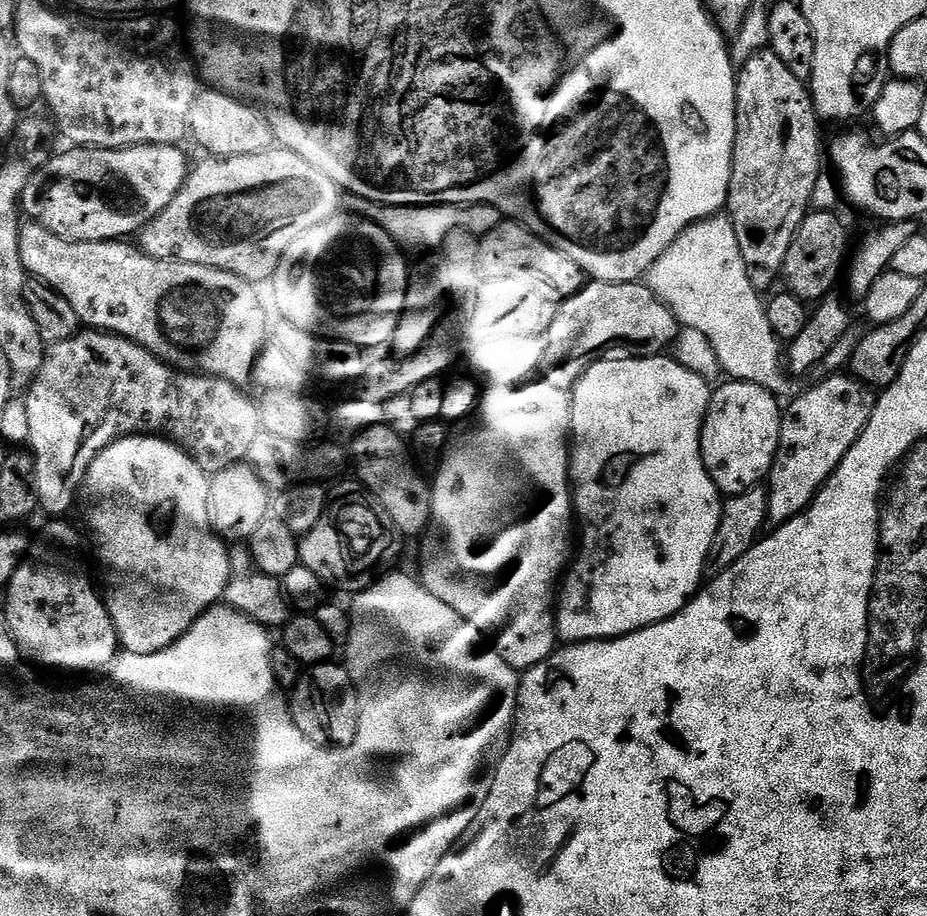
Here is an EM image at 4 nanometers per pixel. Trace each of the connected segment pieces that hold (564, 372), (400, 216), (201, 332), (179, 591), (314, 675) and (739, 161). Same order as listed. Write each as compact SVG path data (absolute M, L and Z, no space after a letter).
M588 282L584 287L580 289L578 294L574 294L568 300L560 301L556 312L551 313L550 319L546 324L546 331L543 333L544 344L542 340L542 380L543 383L550 386L558 386L558 390L571 390L575 388L577 382L582 378L582 374L586 374L586 370L589 366L596 363L598 360L603 360L608 357L629 357L629 356L654 356L663 353L665 350L671 349L676 343L676 337L680 335L682 328L676 319L676 315L670 311L660 299L658 299L644 282L633 282L630 284L606 284L603 282Z
M341 195L340 207L345 213L355 214L372 221L397 244L408 248L436 248L443 245L444 239L454 231L471 229L473 233L483 234L490 228L496 228L502 222L500 209L491 206L472 206L461 211L456 206L421 206L418 208L393 208L390 204L375 204L361 196Z
M28 222L20 229L20 262L29 277L48 285L72 307L73 317L81 325L97 332L121 336L131 344L145 348L150 355L163 360L177 372L215 376L237 386L247 385L251 381L256 358L266 344L264 312L252 289L255 287L249 281L217 268L155 260L128 244L131 243L115 240L64 240L50 230Z
M127 436L102 450L94 462L90 462L90 470L86 470L86 478L82 489L82 504L84 500L84 516L88 519L88 528L92 531L92 544L96 547L96 556L104 567L104 580L108 585L102 588L104 608L108 611L108 617L112 619L116 637L120 639L120 648L130 654L158 654L166 650L194 622L209 608L221 603L224 590L234 573L230 559L229 549L225 541L213 532L208 521L206 510L206 490L208 489L208 476L184 451L168 440L162 440L158 436Z
M327 662L309 667L290 690L292 722L310 742L323 750L339 750L356 743L358 698L352 679L343 663Z
M765 50L743 61L736 82L736 146L726 215L734 226L750 282L761 294L771 293L777 287L776 280L778 284L786 254L800 223L810 211L808 203L820 180L820 126L822 120L816 113L809 85L794 78L790 66L786 66L776 52Z

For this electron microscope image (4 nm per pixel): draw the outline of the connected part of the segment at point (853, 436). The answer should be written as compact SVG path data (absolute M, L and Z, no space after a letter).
M828 374L823 378L825 380L820 380L813 388L806 389L800 397L797 395L791 401L793 404L783 409L780 417L780 445L772 463L772 471L769 472L766 481L769 525L785 524L798 518L798 514L807 512L824 483L830 479L836 467L842 462L842 458L846 458L850 446L858 442L866 422L870 422L870 414L876 409L877 393L864 381L857 380L851 374Z

